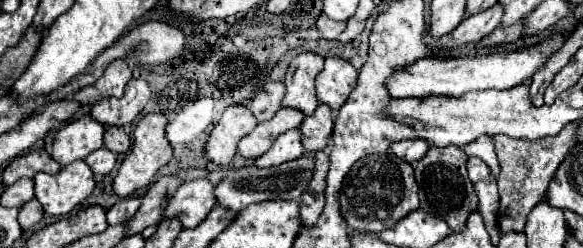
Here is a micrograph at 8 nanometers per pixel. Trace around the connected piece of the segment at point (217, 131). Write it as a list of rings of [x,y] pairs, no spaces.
[[[231,105],[215,125],[205,145],[207,157],[217,165],[229,165],[237,155],[237,143],[257,127],[257,119],[245,105]]]

